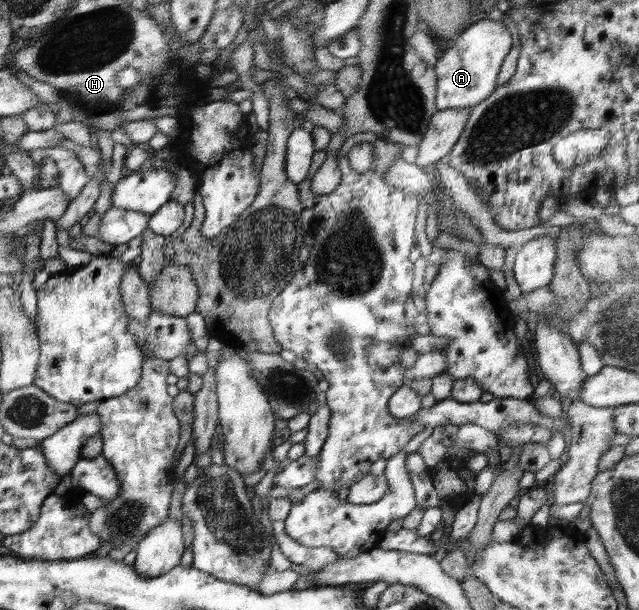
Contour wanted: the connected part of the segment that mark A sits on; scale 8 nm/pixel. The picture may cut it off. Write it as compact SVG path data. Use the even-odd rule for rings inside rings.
M478 17L460 34L453 46L446 50L435 64L436 107L469 109L483 102L498 87L497 79L504 58L513 48L513 38L503 21Z

